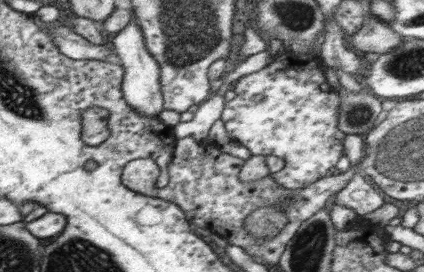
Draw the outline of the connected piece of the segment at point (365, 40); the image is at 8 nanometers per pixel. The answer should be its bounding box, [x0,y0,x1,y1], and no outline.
[351,16,406,53]

